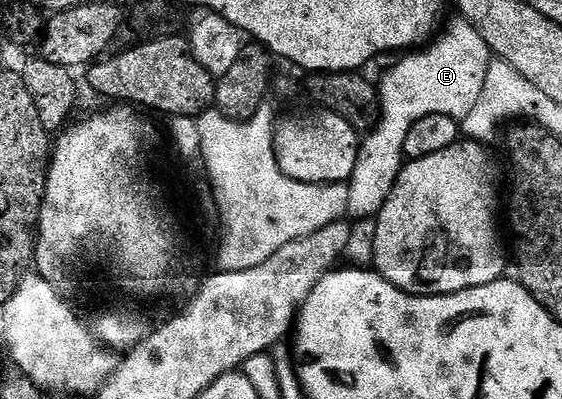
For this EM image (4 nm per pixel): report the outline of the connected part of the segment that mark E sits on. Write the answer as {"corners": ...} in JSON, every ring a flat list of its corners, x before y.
{"corners":[[454,17,429,45,406,53,378,87,382,117,377,127,361,140,356,151,352,177,348,180,348,215,351,220,374,219,398,180,404,166,408,129,420,117,443,115,464,120,476,106,484,88,485,71,492,60,488,45,467,19]]}

